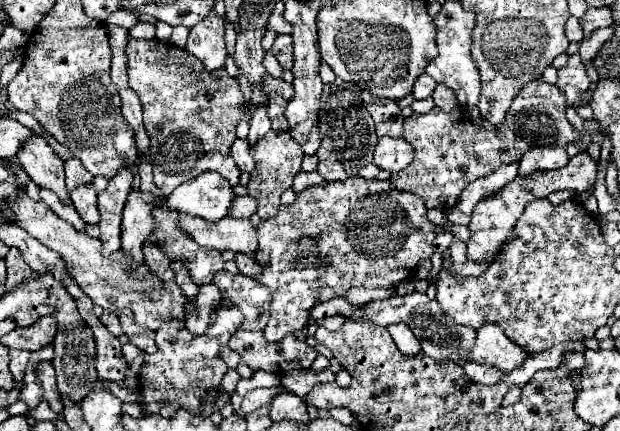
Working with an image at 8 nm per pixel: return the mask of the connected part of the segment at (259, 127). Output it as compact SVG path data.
M260 107L254 117L250 119L250 133L248 133L248 143L250 147L254 147L258 143L258 139L262 139L266 133L270 131L270 119L264 107Z

